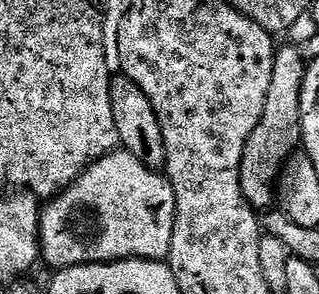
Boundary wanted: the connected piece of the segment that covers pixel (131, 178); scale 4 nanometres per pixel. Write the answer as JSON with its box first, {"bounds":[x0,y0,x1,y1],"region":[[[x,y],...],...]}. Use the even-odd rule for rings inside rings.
{"bounds":[39,151,175,271],"region":[[[116,151],[110,153],[108,157],[102,157],[78,177],[68,189],[58,193],[56,197],[50,198],[42,206],[39,214],[39,251],[44,262],[48,261],[52,265],[52,270],[58,271],[77,267],[78,265],[108,265],[111,261],[130,261],[138,259],[141,261],[163,261],[170,258],[171,244],[173,243],[173,227],[175,226],[175,192],[170,181],[162,172],[147,169],[141,159],[137,159],[132,153],[126,151]]]}

